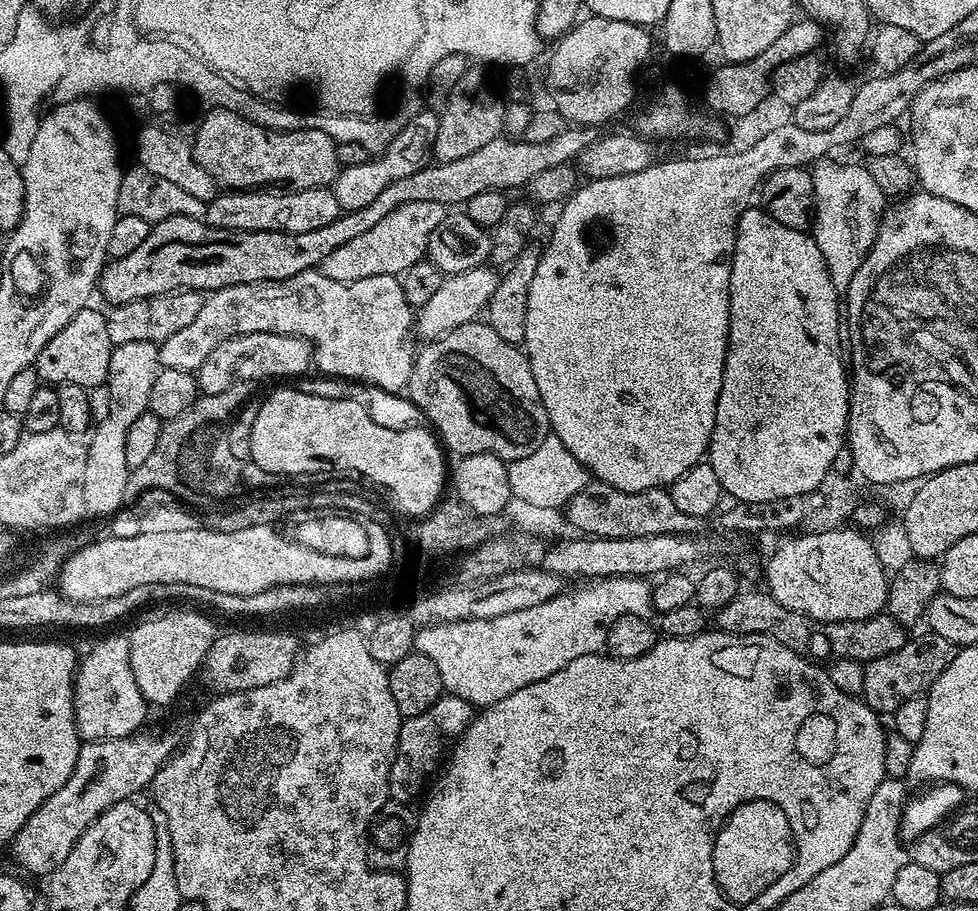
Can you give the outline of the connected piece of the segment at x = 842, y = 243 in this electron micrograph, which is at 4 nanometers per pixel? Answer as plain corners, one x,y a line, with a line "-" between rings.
826,160
813,165
812,192
812,240
820,252
821,261
827,266
828,279
834,284
837,295
844,296
876,240
886,210
886,197
865,165
838,164

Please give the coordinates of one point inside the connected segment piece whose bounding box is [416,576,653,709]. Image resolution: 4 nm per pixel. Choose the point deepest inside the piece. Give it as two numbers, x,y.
481,661

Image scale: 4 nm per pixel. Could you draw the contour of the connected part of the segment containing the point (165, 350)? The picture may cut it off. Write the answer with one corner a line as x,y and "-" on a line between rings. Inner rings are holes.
319,270
303,272
294,278
286,278
285,280
275,280
274,282
254,282
253,284
239,284
238,286
226,286
220,288
216,292
211,293
205,299
202,310
198,312
198,318
194,318
194,322
190,322
190,326
178,330
175,334
170,334
170,338
160,341
160,362
165,368
173,368
174,370
186,370
195,373
209,357
210,352
216,346
231,336
254,334
255,332
273,332
280,335
303,336
314,345
314,360
317,365
321,364
323,371
328,374
346,374
347,379
353,382
363,382
369,386
381,388
383,392
399,393
401,390
407,389
408,379
412,373
412,362
414,359
414,347
412,348
412,340
408,335
414,332
414,309
406,302
406,294
402,294
402,286
399,279
386,274
378,274
374,278
358,278
358,282
334,282
334,278
326,278
326,274

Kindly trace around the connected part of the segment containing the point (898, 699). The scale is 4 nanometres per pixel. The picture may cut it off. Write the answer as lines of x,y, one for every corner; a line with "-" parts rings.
928,630
925,633
925,636
913,635
898,650
864,664
862,699
878,714
891,714
899,704
906,702
906,698
927,694
934,682
938,682
942,670
946,670
946,666
950,666
950,662
956,656
957,645
951,644
937,632

